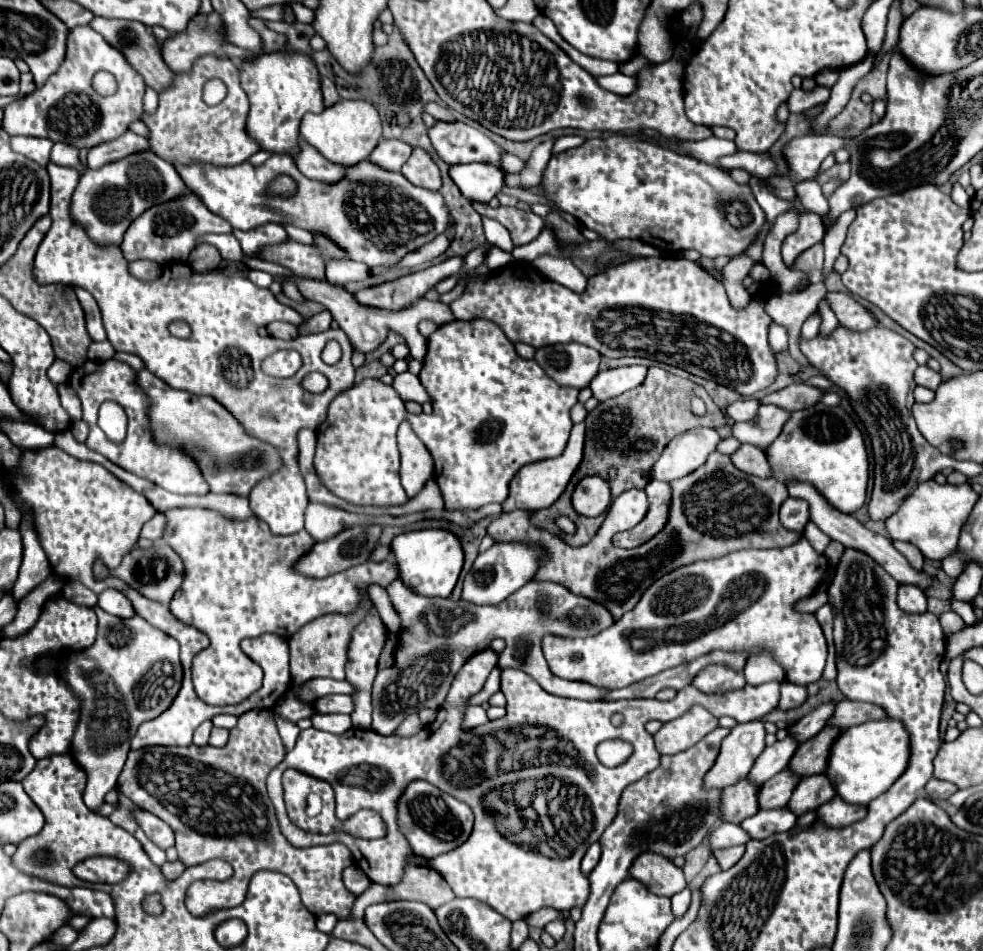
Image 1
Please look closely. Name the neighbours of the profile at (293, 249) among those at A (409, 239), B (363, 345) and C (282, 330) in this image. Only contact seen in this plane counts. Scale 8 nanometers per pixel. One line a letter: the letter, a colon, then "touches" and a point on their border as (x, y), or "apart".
A: touches (334, 242)
B: touches (309, 278)
C: apart

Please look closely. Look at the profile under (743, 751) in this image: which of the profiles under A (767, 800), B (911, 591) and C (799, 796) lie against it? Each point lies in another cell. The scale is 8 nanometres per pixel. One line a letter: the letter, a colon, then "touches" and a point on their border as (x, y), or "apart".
A: apart
B: apart
C: apart

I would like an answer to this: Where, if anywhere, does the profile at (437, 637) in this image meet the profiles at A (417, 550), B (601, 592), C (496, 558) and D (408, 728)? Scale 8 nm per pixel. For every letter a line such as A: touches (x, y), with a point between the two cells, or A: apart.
A: touches (417, 592)
B: touches (577, 594)
C: touches (499, 602)
D: touches (403, 720)

